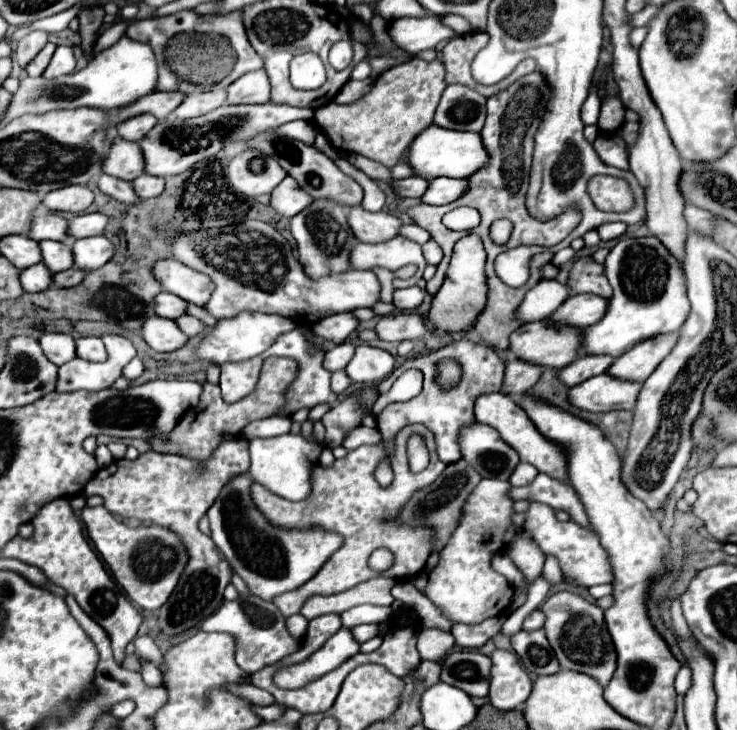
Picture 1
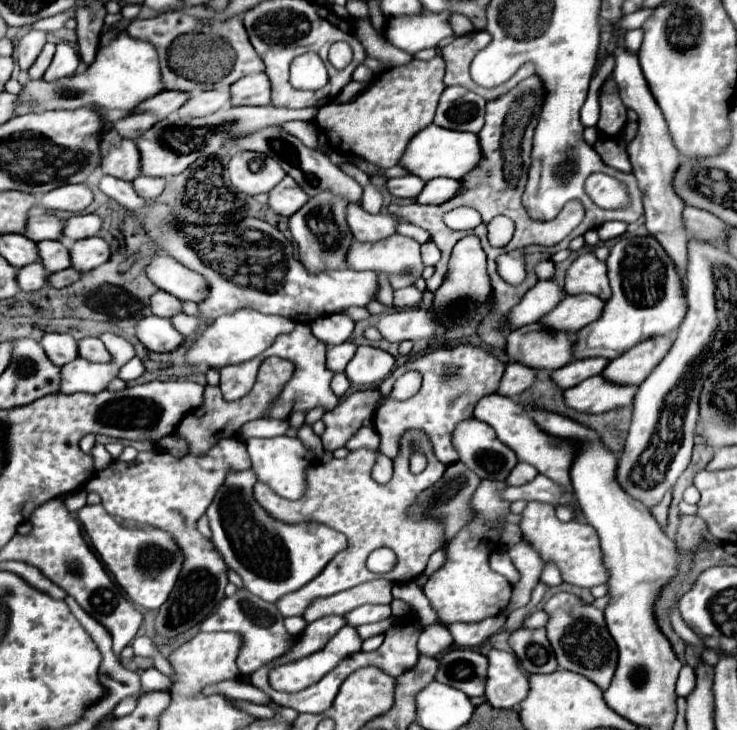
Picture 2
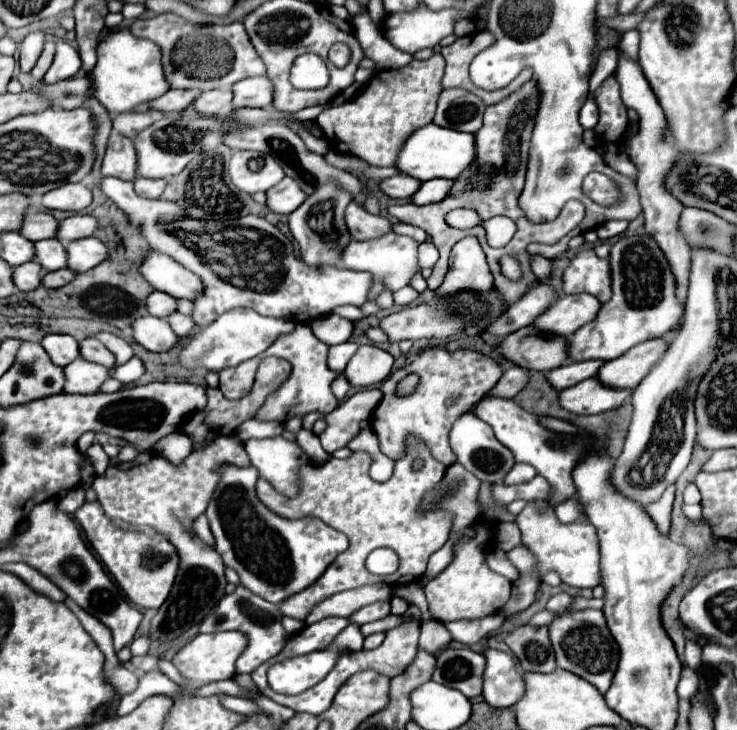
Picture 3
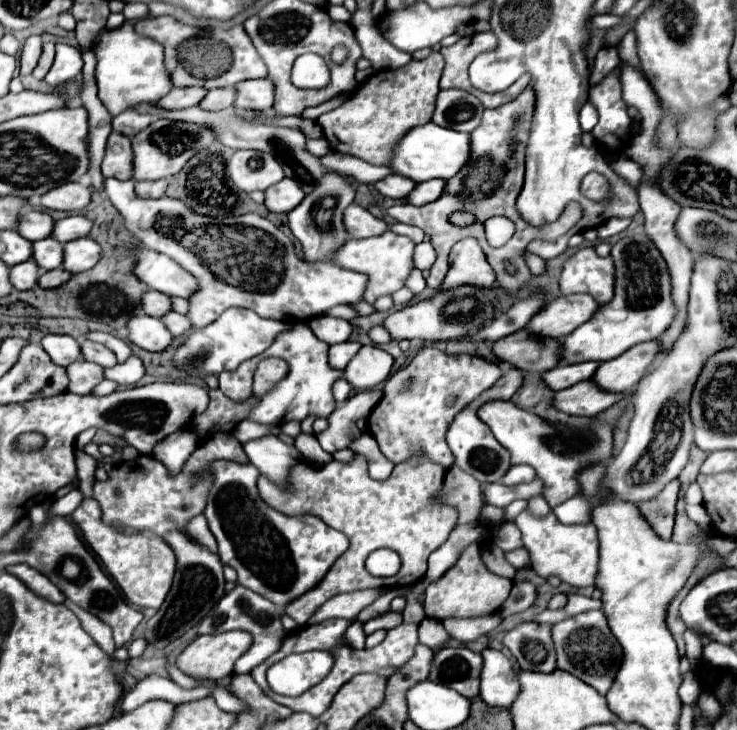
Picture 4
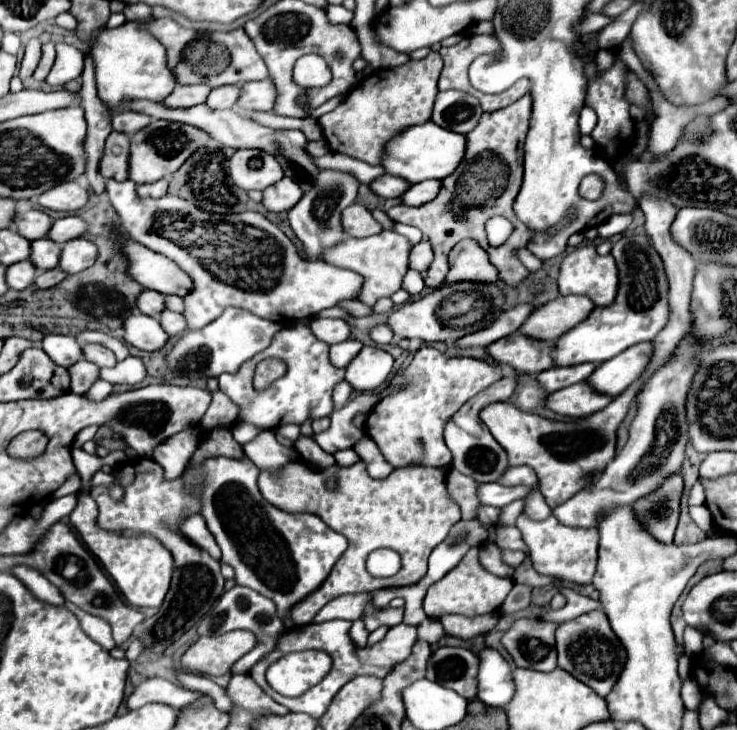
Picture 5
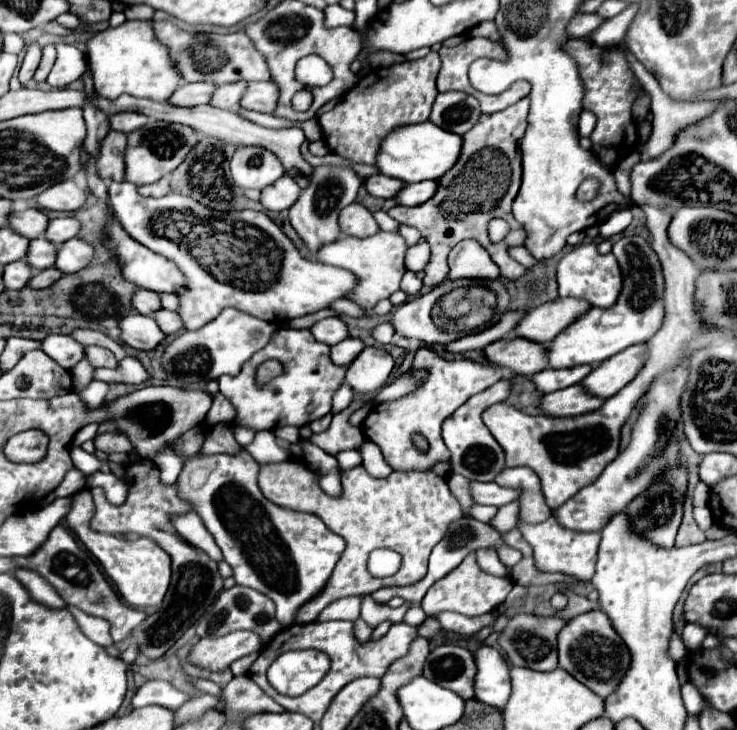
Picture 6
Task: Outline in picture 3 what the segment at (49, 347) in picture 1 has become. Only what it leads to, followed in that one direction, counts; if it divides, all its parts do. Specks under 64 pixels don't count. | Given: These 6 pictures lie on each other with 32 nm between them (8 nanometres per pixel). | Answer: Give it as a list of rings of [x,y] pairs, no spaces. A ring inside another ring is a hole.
[[[46,334],[42,338],[42,348],[48,352],[56,366],[68,366],[70,362],[80,358],[80,346],[68,334]]]

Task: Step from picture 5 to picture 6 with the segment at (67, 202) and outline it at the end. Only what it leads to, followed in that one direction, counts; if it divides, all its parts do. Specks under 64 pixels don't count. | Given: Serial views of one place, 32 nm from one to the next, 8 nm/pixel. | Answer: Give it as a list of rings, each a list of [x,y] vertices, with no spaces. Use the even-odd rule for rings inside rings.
[[[64,180],[64,182],[58,182],[58,184],[50,186],[48,190],[44,190],[36,198],[36,202],[44,210],[74,212],[74,210],[78,210],[86,202],[86,192],[80,190],[72,180]]]

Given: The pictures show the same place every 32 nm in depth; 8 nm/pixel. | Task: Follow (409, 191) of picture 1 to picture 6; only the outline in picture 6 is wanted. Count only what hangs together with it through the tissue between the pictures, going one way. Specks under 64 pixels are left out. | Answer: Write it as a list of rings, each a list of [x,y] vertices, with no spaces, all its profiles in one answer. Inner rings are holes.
[[[374,174],[374,176],[368,176],[364,180],[364,188],[368,190],[368,194],[376,196],[376,198],[392,198],[404,184],[394,180],[394,178],[386,178],[382,174]]]

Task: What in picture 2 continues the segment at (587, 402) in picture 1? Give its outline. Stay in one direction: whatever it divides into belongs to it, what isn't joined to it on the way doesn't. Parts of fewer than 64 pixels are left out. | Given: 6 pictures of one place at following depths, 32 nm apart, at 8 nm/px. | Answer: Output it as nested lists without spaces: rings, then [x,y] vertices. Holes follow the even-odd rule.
[[[592,376],[564,390],[564,404],[576,412],[600,414],[614,408],[630,406],[636,386],[618,386],[600,376]]]

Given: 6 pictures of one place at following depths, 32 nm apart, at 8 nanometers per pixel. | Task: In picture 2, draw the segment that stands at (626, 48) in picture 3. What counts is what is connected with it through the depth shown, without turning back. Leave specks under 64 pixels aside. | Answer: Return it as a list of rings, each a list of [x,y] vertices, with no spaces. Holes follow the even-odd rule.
[[[630,30],[626,36],[624,36],[624,46],[630,50],[630,52],[638,52],[640,48],[640,42],[642,42],[642,30]]]

